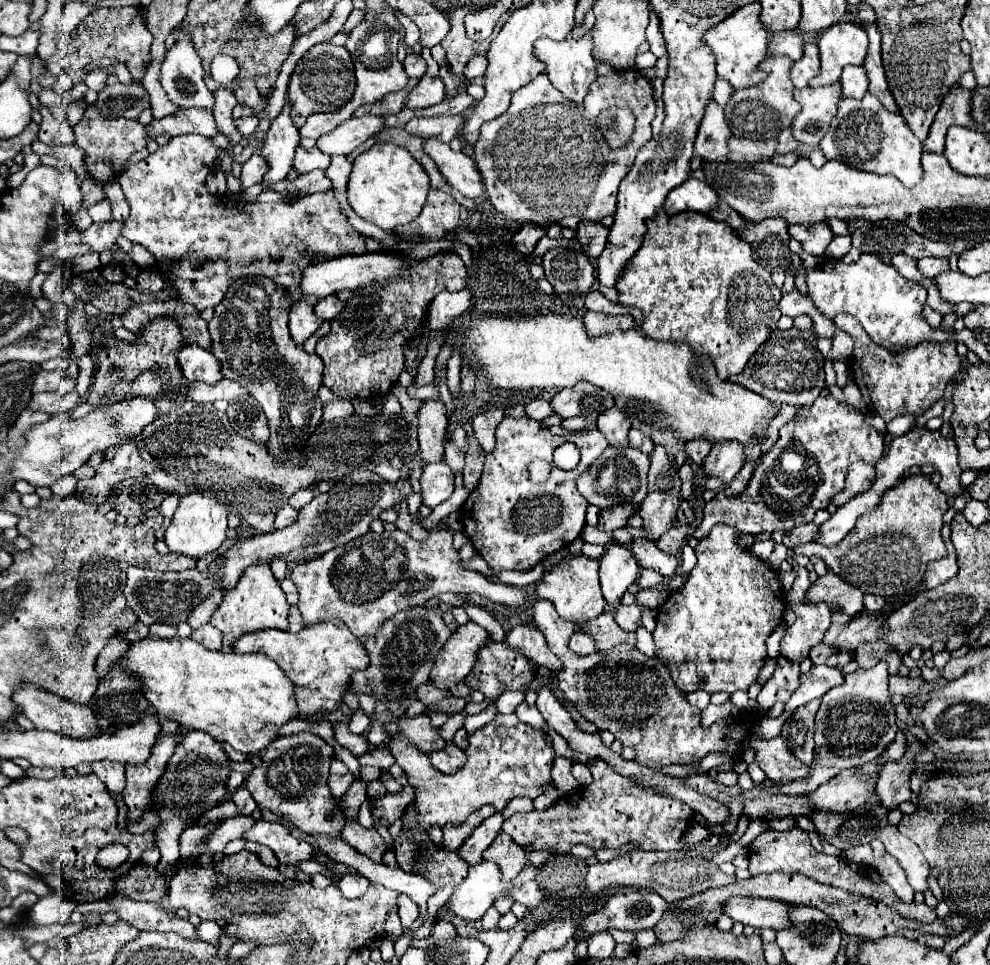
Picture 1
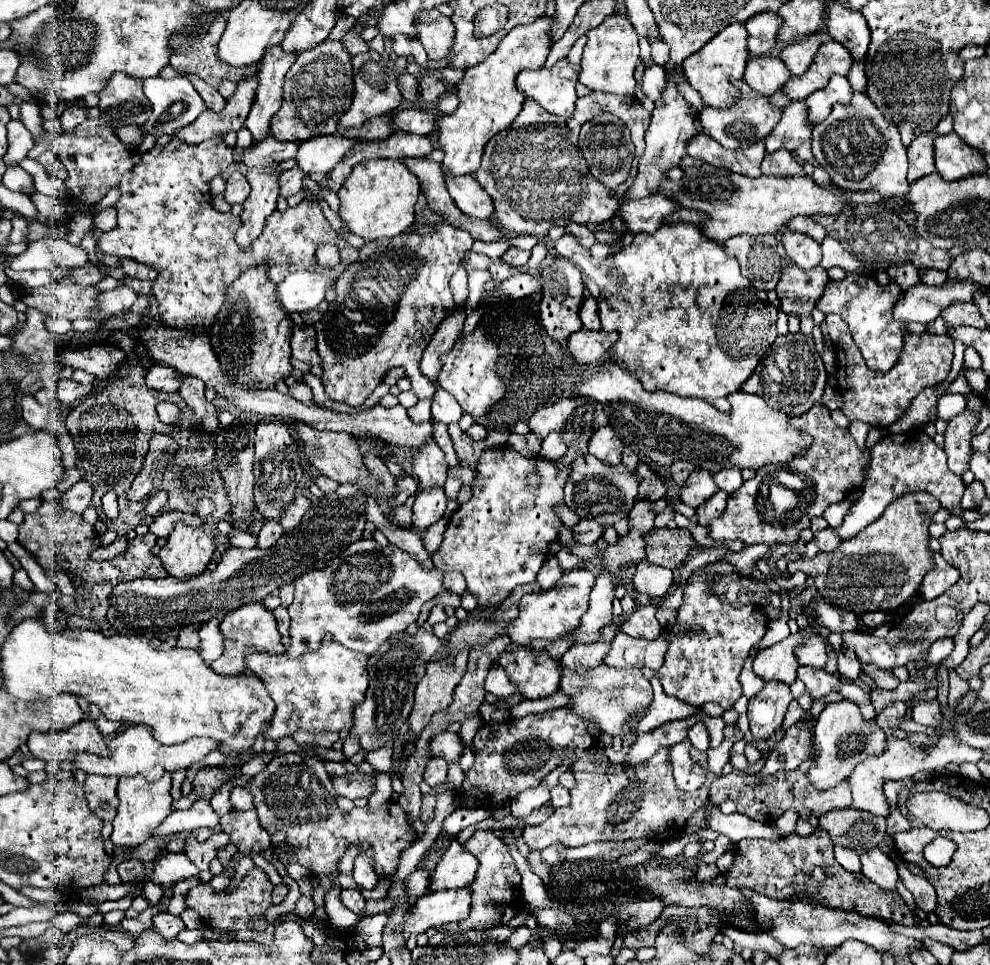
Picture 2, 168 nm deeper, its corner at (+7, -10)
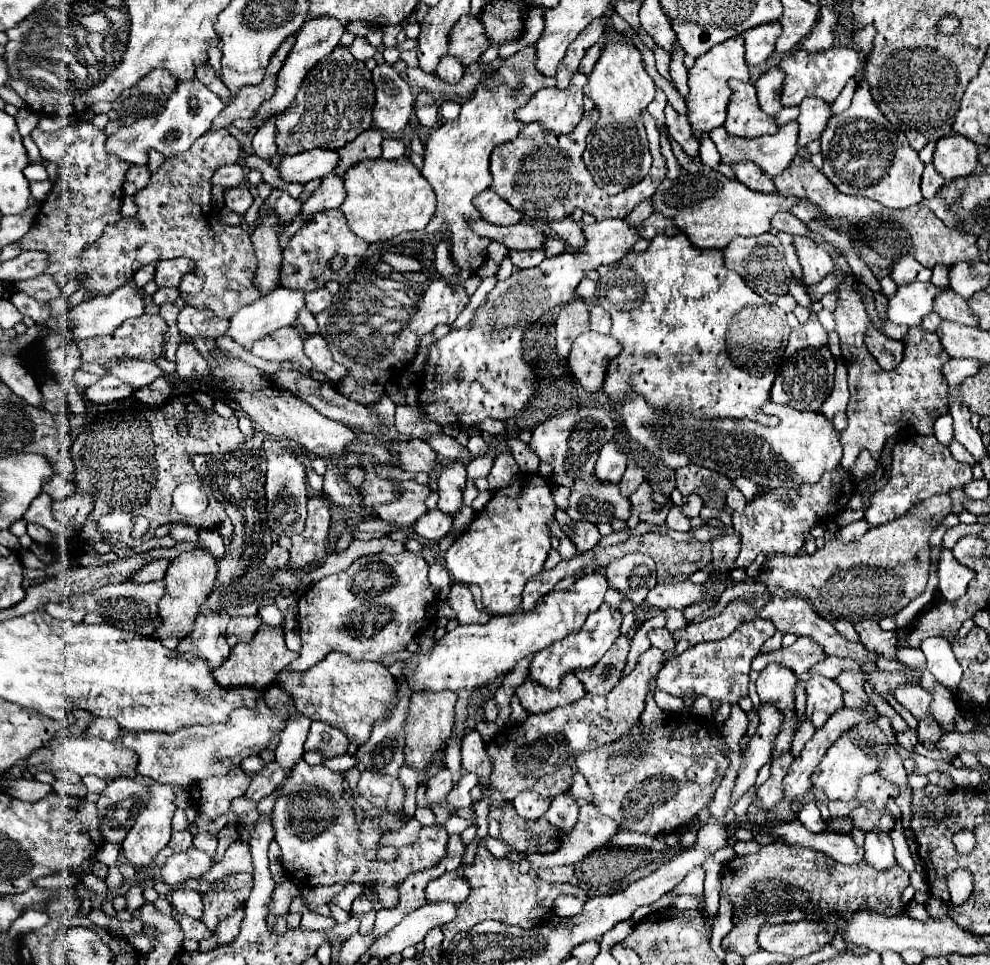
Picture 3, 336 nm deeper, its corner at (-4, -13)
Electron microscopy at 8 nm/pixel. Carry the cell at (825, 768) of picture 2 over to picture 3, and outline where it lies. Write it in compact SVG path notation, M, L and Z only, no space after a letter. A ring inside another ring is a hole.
M836 740L824 754L822 762L810 776L814 788L822 790L828 800L850 802L858 792L862 776L876 772L880 758L868 758L852 740Z

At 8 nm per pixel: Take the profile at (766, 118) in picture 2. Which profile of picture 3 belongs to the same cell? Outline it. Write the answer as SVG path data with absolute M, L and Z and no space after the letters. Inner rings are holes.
M728 82L732 96L728 102L728 118L724 122L726 130L742 138L758 138L764 134L774 134L778 130L776 122L766 116L756 98L756 88L750 82Z

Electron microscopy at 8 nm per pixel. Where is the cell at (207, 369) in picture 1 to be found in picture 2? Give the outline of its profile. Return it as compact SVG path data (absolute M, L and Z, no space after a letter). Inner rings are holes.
M155 363L155 365L149 369L145 381L147 381L147 387L149 387L149 389L159 389L159 391L173 393L173 391L179 391L179 389L181 389L183 379L185 379L185 375L179 373L175 367Z

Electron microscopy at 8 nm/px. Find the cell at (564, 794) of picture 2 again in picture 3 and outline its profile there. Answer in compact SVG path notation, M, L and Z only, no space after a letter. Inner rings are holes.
M578 800L580 816L576 826L566 836L566 842L554 854L530 854L528 860L532 868L554 868L564 864L576 864L586 854L596 848L608 846L612 838L620 832L618 824L612 818L606 818L594 810L594 806L586 800Z

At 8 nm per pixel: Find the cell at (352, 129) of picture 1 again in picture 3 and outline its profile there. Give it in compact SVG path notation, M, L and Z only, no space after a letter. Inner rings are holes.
M308 150L294 156L282 156L278 174L284 182L306 184L316 178L324 178L338 164L338 152L334 150Z

